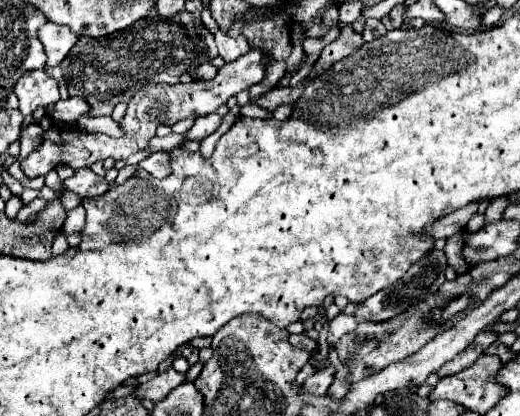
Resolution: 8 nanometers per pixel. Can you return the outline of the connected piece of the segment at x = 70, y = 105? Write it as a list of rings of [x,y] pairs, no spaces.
[[[70,96],[68,100],[58,100],[56,110],[54,110],[54,120],[62,124],[72,124],[80,116],[88,116],[90,106],[86,106],[86,100],[80,96]]]

